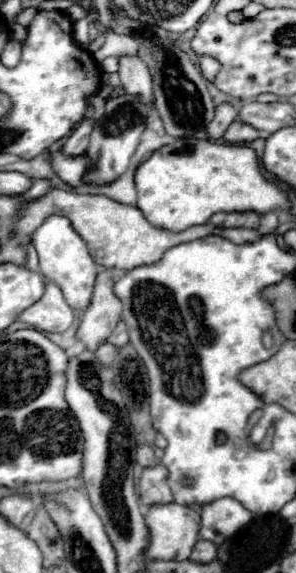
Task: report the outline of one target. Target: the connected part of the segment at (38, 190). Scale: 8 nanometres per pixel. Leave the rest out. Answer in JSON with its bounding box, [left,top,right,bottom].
[21,180,51,200]

